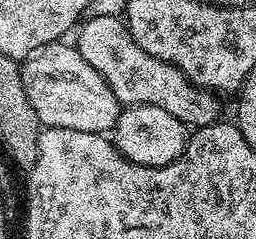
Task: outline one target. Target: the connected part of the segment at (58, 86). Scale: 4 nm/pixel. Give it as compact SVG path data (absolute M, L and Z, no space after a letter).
M48 45L34 57L26 60L23 90L27 93L27 101L31 104L32 112L37 113L37 119L39 115L40 121L44 123L42 126L47 129L64 127L74 129L74 131L110 132L117 123L121 112L119 99L107 88L102 76L83 59L74 46L59 46L63 45Z

